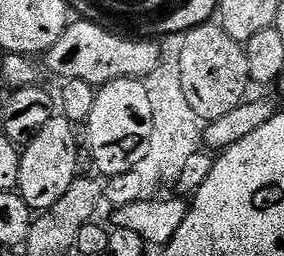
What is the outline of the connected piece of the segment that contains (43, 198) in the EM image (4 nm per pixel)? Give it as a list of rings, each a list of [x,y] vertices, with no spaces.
[[[53,116],[50,124],[43,126],[42,132],[38,132],[38,136],[34,136],[34,140],[30,140],[21,149],[22,169],[21,175],[18,176],[18,193],[22,196],[22,200],[26,200],[26,204],[32,211],[41,212],[52,208],[69,191],[70,184],[74,183],[81,173],[82,138],[81,135],[80,138],[76,135],[76,130],[78,130],[77,123],[63,116]]]

